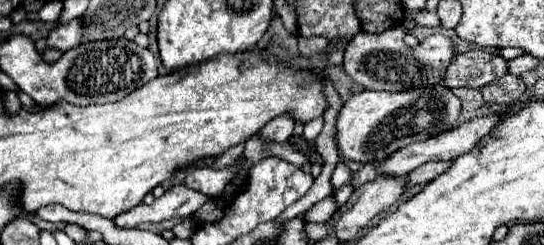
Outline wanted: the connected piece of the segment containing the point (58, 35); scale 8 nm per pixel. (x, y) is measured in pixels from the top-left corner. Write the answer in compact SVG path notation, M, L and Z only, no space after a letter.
M74 19L66 25L60 25L56 29L52 29L48 33L48 39L46 39L46 47L48 49L58 49L58 51L68 51L76 45L80 45L80 39L82 39L82 33L80 33L80 19Z

